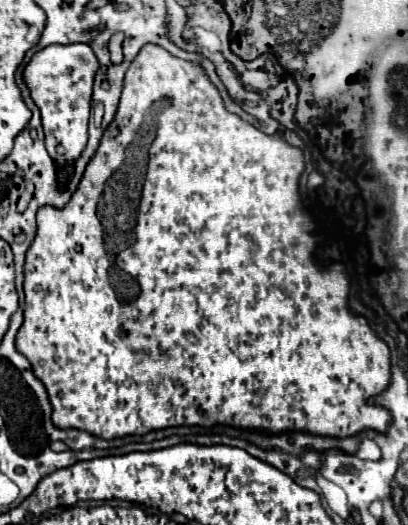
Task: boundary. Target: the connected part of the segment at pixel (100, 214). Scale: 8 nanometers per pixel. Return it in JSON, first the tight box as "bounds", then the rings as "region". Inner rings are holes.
{"bounds":[16,44,392,440],"region":[[[146,44],[138,56],[134,58],[134,62],[130,64],[126,76],[124,76],[124,92],[120,98],[120,106],[118,112],[112,120],[112,124],[106,128],[100,146],[96,150],[96,154],[92,156],[92,160],[88,162],[88,168],[84,170],[84,176],[76,188],[76,192],[72,194],[70,202],[64,208],[52,208],[52,206],[44,206],[38,212],[38,230],[36,230],[36,238],[32,242],[32,246],[26,252],[26,266],[24,266],[24,294],[26,294],[26,308],[24,308],[24,322],[20,326],[20,332],[16,334],[16,348],[28,358],[28,362],[32,364],[32,372],[34,376],[46,386],[50,404],[52,404],[52,422],[56,424],[56,428],[76,428],[76,430],[84,430],[92,436],[104,438],[104,440],[114,440],[114,438],[122,438],[122,436],[130,436],[130,434],[148,434],[152,430],[164,430],[170,426],[234,426],[234,428],[242,428],[242,430],[262,430],[266,434],[286,434],[286,432],[312,432],[316,436],[332,436],[332,438],[346,438],[346,436],[356,436],[362,430],[376,430],[380,434],[384,434],[388,430],[388,424],[392,424],[392,414],[386,408],[380,408],[378,404],[370,404],[368,400],[372,396],[378,396],[380,392],[384,392],[384,388],[388,388],[388,384],[392,382],[392,372],[390,372],[390,348],[388,344],[370,328],[368,320],[364,316],[354,316],[348,308],[348,294],[350,294],[350,278],[346,274],[346,266],[336,262],[330,266],[320,266],[314,260],[316,248],[324,242],[324,238],[316,232],[318,224],[314,222],[314,218],[302,208],[302,200],[300,200],[300,192],[298,192],[298,180],[304,172],[304,152],[286,142],[280,134],[268,136],[262,130],[254,128],[252,124],[244,122],[240,116],[232,114],[218,88],[210,82],[208,74],[204,72],[204,68],[196,62],[190,60],[182,60],[172,56],[168,50],[160,48],[158,44]],[[138,216],[140,216],[140,238],[136,236],[136,226],[138,226]]]}

